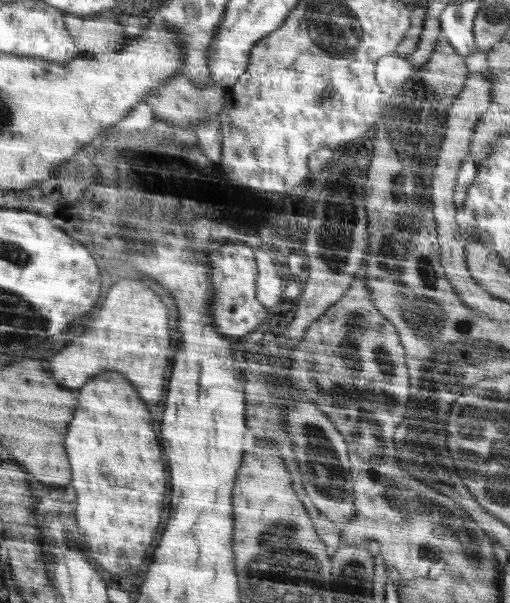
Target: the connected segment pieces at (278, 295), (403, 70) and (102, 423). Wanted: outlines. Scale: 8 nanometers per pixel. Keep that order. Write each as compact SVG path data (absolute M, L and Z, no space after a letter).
M254 248L253 251L257 262L256 296L267 309L270 309L284 299L282 278L278 275L272 254L264 252L261 248Z
M400 55L379 58L375 64L375 79L380 90L388 96L395 96L402 84L412 76L412 66L406 57Z
M116 372L100 374L96 382L80 390L80 410L76 412L76 422L72 422L72 430L68 434L68 452L72 454L74 468L72 486L80 494L78 520L92 544L94 556L104 568L108 568L108 572L118 574L120 578L126 578L128 574L134 576L146 558L146 550L150 548L162 502L166 498L166 468L146 404L124 376Z

